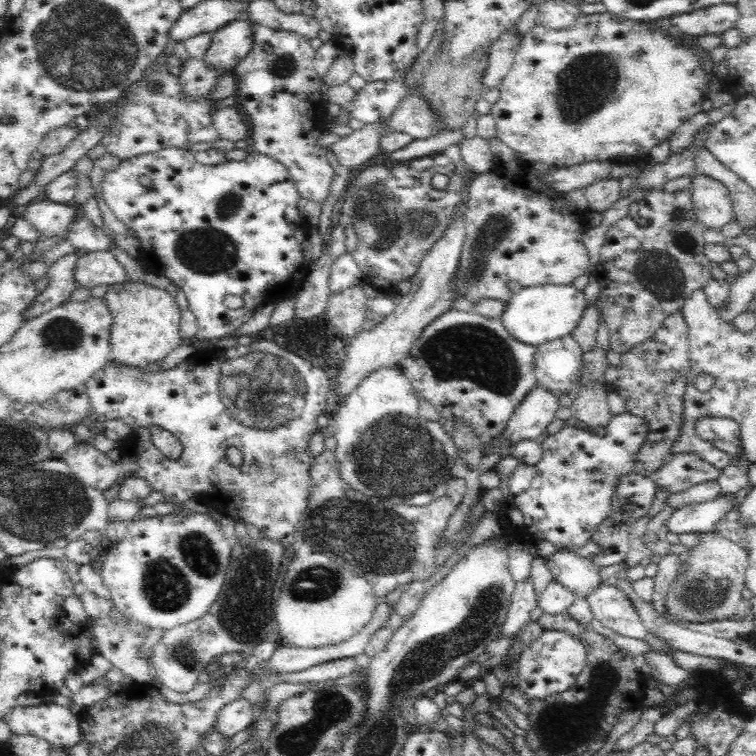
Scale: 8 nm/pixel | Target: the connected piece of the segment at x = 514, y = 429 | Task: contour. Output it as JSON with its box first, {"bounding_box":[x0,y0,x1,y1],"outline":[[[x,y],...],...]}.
{"bounding_box":[504,386,558,443],"outline":[[[534,386],[514,409],[504,437],[512,443],[522,440],[540,440],[558,409],[558,396],[542,386]]]}

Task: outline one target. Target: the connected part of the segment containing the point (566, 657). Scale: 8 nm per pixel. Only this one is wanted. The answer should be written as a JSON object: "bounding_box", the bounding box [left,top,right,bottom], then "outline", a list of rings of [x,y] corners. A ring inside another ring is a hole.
{"bounding_box":[516,631,587,700],"outline":[[[548,631],[523,648],[517,660],[516,688],[531,700],[546,700],[568,690],[576,682],[576,674],[585,668],[587,650],[575,637],[566,632]]]}

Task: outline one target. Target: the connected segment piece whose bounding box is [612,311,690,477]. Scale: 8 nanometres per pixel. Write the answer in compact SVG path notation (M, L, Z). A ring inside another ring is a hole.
M681 311L674 312L663 320L660 328L656 330L651 340L641 344L636 344L634 348L630 348L628 352L620 354L621 365L616 366L618 371L617 380L612 384L614 392L618 393L627 412L636 414L640 418L644 418L648 425L648 437L644 445L640 447L637 454L633 471L647 477L650 472L658 470L667 459L672 456L672 447L675 441L680 437L680 426L682 426L682 396L684 394L684 386L686 386L686 376L690 370L690 361L688 361L689 350L689 328Z

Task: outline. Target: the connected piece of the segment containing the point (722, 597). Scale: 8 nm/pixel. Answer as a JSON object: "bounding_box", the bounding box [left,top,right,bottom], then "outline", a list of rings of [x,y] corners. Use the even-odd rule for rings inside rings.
{"bounding_box":[664,532,748,624],"outline":[[[700,532],[698,544],[694,544],[685,556],[684,565],[672,580],[664,596],[665,616],[693,624],[710,624],[741,614],[742,590],[745,588],[745,572],[748,553],[714,532]]]}

